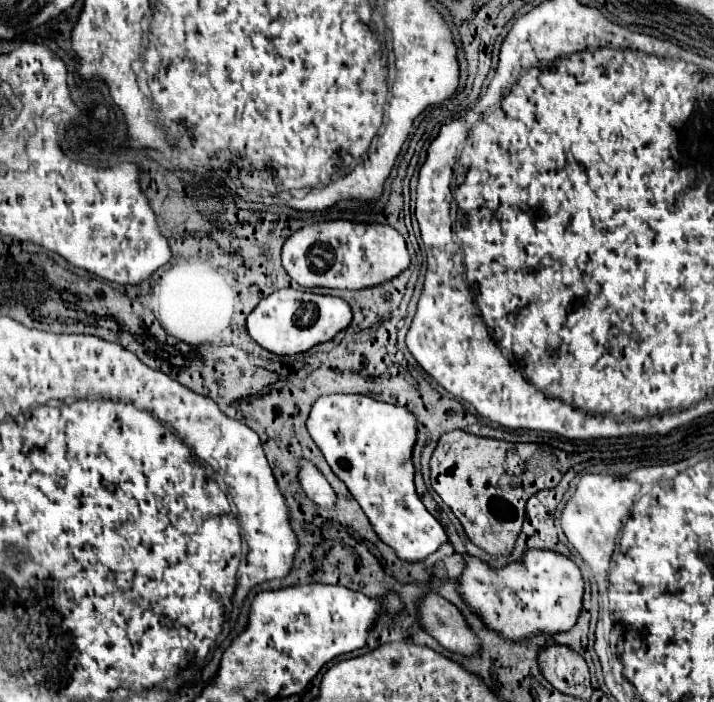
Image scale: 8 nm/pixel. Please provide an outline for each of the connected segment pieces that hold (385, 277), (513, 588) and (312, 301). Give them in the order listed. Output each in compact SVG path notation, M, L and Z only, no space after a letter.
M328 221L306 225L286 239L282 247L284 271L306 289L370 289L384 285L406 271L410 255L402 235L390 225Z
M524 549L520 561L492 569L486 561L466 553L466 571L460 575L460 595L482 623L506 641L528 641L538 633L570 631L582 611L584 577L578 565L552 549Z
M280 289L264 297L246 319L248 335L266 351L274 355L296 355L314 345L332 341L352 321L348 303L332 295L314 295L302 289Z

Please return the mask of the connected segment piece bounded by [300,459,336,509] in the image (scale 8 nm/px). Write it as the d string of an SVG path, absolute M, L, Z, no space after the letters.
M302 461L302 469L300 469L300 483L302 489L306 491L306 495L320 507L334 507L336 503L336 495L332 491L332 487L328 485L328 481L324 479L324 475L310 463L310 461Z

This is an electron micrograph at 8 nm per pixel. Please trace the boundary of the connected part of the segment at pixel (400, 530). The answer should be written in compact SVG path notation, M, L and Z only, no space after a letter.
M324 395L320 397L310 411L308 417L308 431L314 439L314 443L324 453L328 465L332 471L346 483L354 499L360 503L364 513L368 515L372 527L376 529L378 537L390 545L400 559L404 561L422 561L430 553L434 553L442 543L448 541L448 535L440 521L426 511L422 505L416 487L414 487L414 463L412 463L412 449L416 445L416 433L418 423L416 417L396 405L388 405L382 401L374 401L366 395Z

